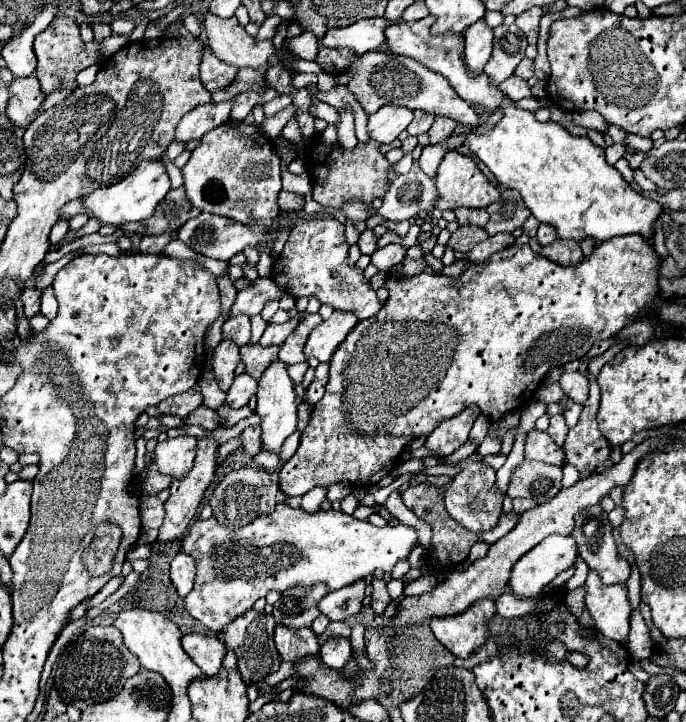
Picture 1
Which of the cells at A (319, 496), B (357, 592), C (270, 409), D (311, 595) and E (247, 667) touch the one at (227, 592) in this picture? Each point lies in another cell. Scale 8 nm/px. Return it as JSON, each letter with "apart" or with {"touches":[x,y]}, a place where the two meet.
{"A":{"touches":[308,511]},"B":{"touches":[347,585]},"C":"apart","D":{"touches":[307,586]},"E":{"touches":[235,618]}}

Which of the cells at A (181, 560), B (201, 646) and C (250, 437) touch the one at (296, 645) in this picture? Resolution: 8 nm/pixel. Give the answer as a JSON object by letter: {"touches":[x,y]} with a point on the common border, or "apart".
{"A":"apart","B":"apart","C":"apart"}

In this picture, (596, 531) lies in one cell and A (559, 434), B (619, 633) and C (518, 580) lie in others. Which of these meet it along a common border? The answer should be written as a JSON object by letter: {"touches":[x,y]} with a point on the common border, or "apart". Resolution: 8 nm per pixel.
{"A":"apart","B":{"touches":[602,582]},"C":{"touches":[576,544]}}

